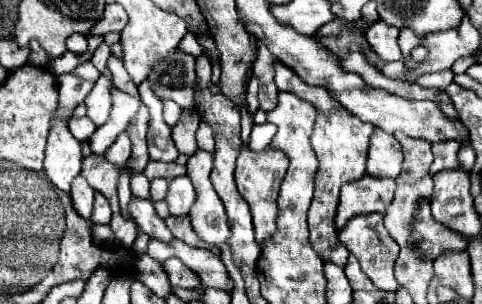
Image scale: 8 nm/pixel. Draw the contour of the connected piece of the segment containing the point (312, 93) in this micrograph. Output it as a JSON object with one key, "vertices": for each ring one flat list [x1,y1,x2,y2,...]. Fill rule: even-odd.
{"vertices":[[275,61,275,83,280,92,291,92,304,101,310,101,316,111,316,125,312,133,312,149,320,161,316,177,314,177,314,199,308,211,308,227,310,227,310,243,312,249,326,261,336,263,338,267,346,265,348,251,338,243,338,235,334,229,334,215,339,203,339,193,342,183,356,181,366,173,366,159,368,159,368,145,374,133,374,125,358,121,350,111,346,111,332,95,322,87,308,87,292,69]]}

